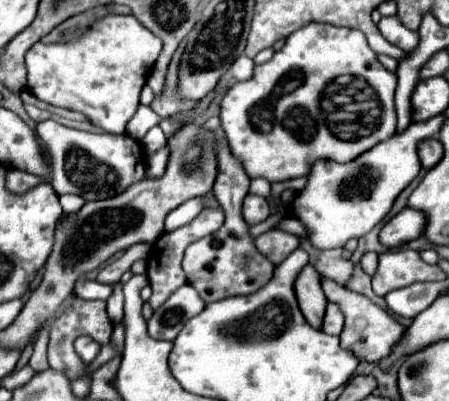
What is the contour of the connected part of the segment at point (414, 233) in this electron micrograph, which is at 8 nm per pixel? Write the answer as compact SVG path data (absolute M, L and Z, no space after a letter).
M405 207L399 215L395 215L379 233L379 239L387 247L401 247L423 235L427 225L427 215L417 209Z

